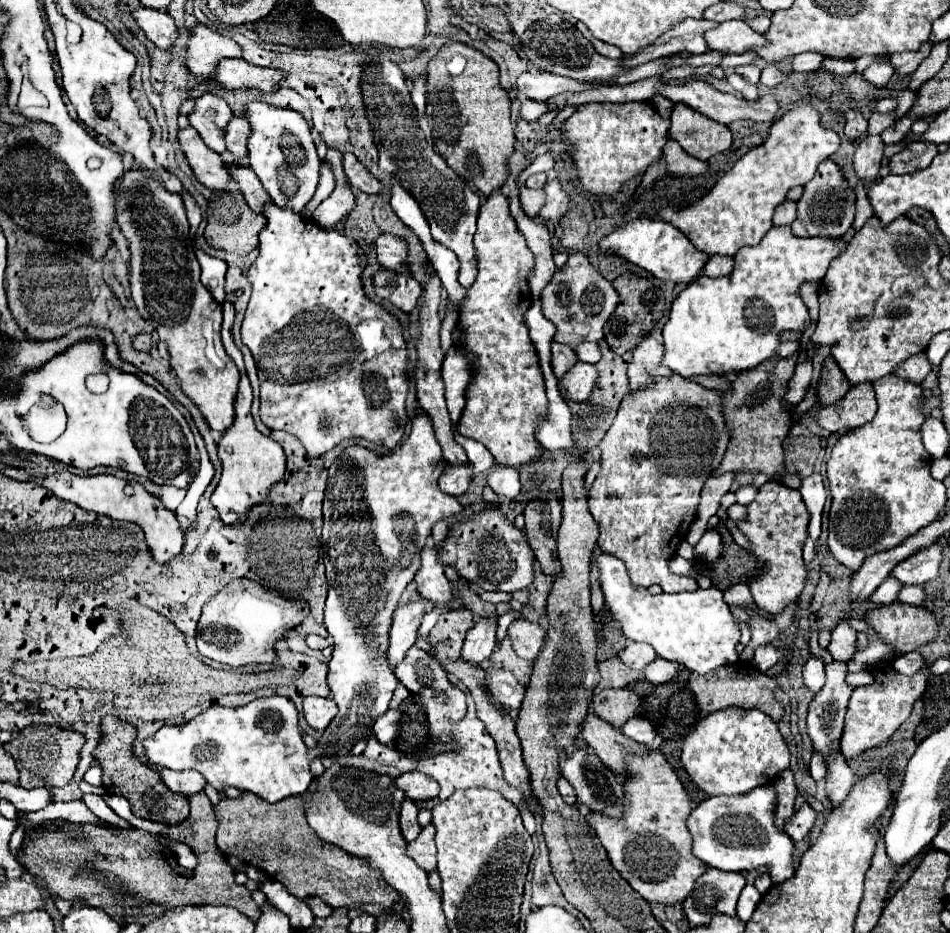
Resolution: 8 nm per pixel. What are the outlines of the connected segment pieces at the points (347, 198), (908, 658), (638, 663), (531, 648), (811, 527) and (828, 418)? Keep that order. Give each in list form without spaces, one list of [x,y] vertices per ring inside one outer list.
[[[344,170],[334,172],[336,174],[336,188],[312,214],[312,220],[324,228],[334,228],[338,220],[342,220],[352,208],[354,208],[354,194],[350,190],[350,184],[346,182]]]
[[[908,652],[908,654],[892,660],[892,668],[900,674],[906,674],[906,676],[916,674],[922,666],[924,666],[924,658],[920,656],[920,652]]]
[[[628,642],[626,648],[620,652],[620,660],[634,668],[634,670],[644,670],[650,662],[654,662],[658,658],[658,654],[654,652],[654,648],[650,644],[636,644],[636,642]]]
[[[514,620],[508,630],[512,638],[512,646],[516,654],[528,662],[534,662],[540,654],[540,648],[544,646],[546,630],[540,624],[532,624],[526,620]]]
[[[814,472],[812,476],[804,478],[800,484],[800,494],[802,500],[810,512],[810,522],[808,522],[808,544],[814,544],[820,536],[820,516],[822,508],[826,502],[826,488],[822,482],[822,476]]]
[[[864,382],[858,388],[850,388],[850,392],[836,406],[820,408],[816,414],[822,428],[830,432],[854,430],[870,422],[876,414],[876,396],[872,384]]]

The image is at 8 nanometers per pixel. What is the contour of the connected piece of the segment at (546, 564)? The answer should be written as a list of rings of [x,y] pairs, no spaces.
[[[552,498],[528,502],[524,510],[528,544],[534,550],[534,556],[540,562],[542,572],[548,576],[556,576],[562,572],[562,564],[556,552],[556,538],[562,522],[560,506],[560,500]]]

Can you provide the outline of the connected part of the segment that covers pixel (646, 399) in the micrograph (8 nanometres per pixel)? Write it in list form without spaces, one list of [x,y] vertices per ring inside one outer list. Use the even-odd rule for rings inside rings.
[[[674,374],[672,378],[660,378],[650,390],[640,390],[638,394],[626,394],[626,398],[622,400],[612,426],[608,428],[606,436],[598,444],[598,448],[600,448],[600,472],[598,472],[598,476],[596,476],[596,480],[594,480],[592,488],[590,488],[588,508],[590,508],[590,514],[594,516],[594,520],[598,524],[598,532],[600,532],[598,546],[602,548],[602,552],[612,554],[612,556],[620,558],[626,564],[626,570],[628,570],[628,574],[630,574],[634,584],[640,584],[640,586],[646,586],[646,588],[652,586],[652,584],[660,584],[664,592],[684,592],[684,590],[696,590],[698,588],[694,578],[672,574],[670,568],[668,568],[668,562],[674,558],[678,546],[686,540],[688,528],[690,528],[690,524],[694,522],[694,518],[698,514],[702,486],[712,476],[712,472],[720,466],[720,462],[724,458],[724,452],[728,448],[728,442],[730,442],[730,430],[726,428],[726,420],[724,420],[724,414],[722,414],[720,392],[718,390],[708,390],[708,388],[704,388],[704,386],[696,384],[694,380],[684,378],[680,374]]]

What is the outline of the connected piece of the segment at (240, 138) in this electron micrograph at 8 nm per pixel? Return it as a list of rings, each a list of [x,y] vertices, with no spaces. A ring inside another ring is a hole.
[[[234,116],[224,130],[226,150],[234,160],[246,158],[246,134],[250,134],[250,126],[246,126],[246,120],[240,116]]]

